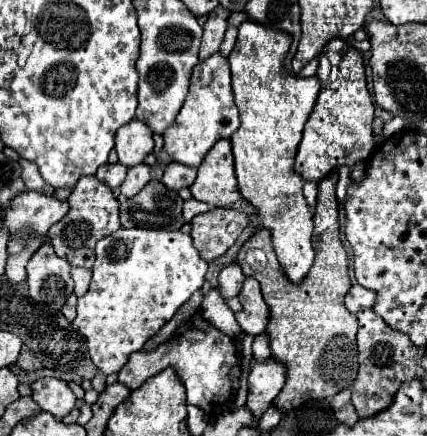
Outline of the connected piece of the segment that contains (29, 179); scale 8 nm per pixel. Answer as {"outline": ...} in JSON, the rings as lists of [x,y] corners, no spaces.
{"outline":[[[19,159],[19,165],[21,165],[21,169],[23,169],[21,177],[23,177],[23,181],[25,181],[25,187],[27,187],[27,189],[33,189],[33,191],[41,191],[41,193],[47,191],[47,195],[49,195],[49,185],[41,179],[39,167],[37,167],[35,163],[31,163],[31,161],[25,161],[25,159]]]}

